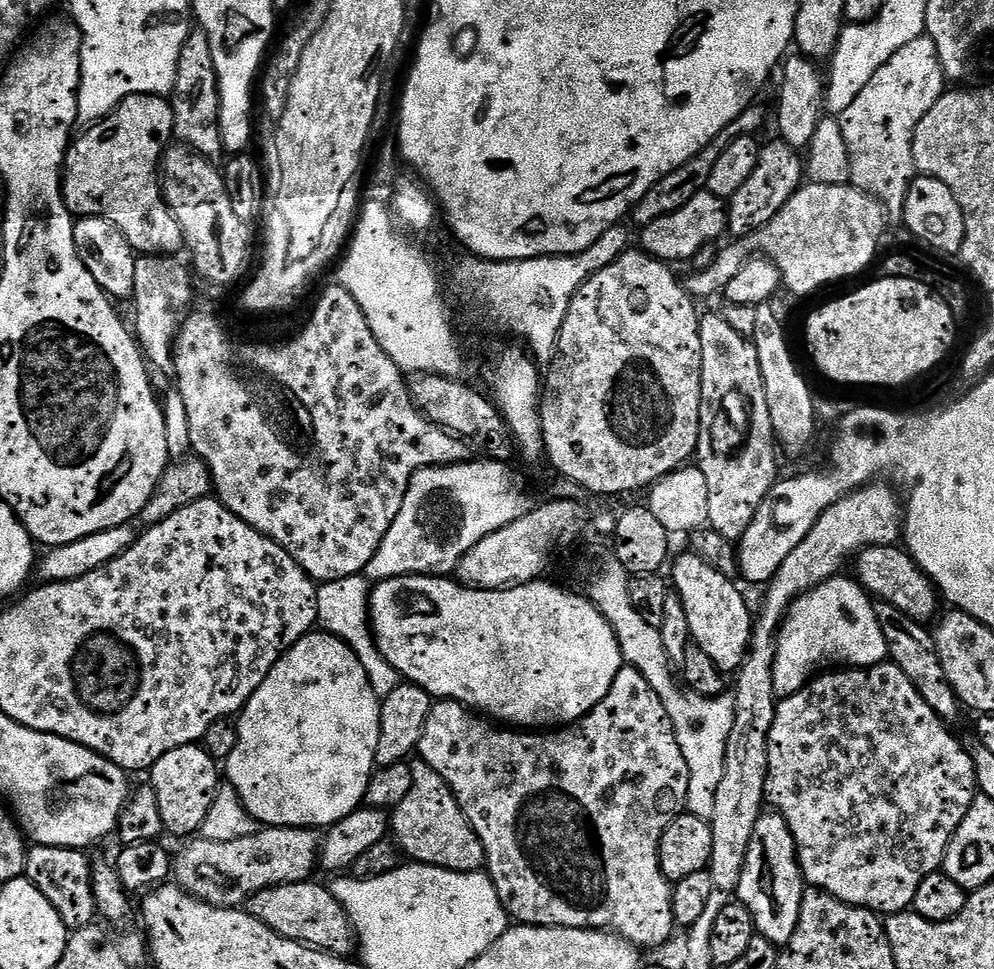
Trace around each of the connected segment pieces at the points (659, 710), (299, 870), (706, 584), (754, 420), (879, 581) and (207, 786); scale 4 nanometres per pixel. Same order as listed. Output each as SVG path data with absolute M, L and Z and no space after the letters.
M627 666L620 669L610 694L598 702L582 719L574 724L557 727L555 730L509 730L489 722L483 715L471 708L465 708L456 700L441 700L433 703L430 718L426 718L424 733L418 749L419 759L425 760L450 786L456 800L462 806L470 826L478 834L484 847L486 875L492 879L492 885L498 890L498 898L504 911L513 921L522 924L536 924L540 928L598 928L615 932L624 940L635 944L641 950L656 948L664 944L674 933L672 923L672 884L664 877L658 862L658 846L662 830L670 826L675 816L685 811L688 802L688 767L686 758L678 746L670 714L662 706L662 698L654 694L650 682L642 678L637 668Z
M267 826L261 827L254 834L250 834L246 838L234 838L234 842L214 842L213 840L206 840L203 838L193 839L180 853L175 853L174 856L174 880L179 884L184 891L189 892L191 896L198 897L202 902L213 904L219 908L240 908L247 905L248 899L255 894L267 888L274 886L282 886L283 884L293 884L294 882L302 882L303 880L312 880L314 874L312 871L317 871L318 861L320 859L320 846L322 843L322 836L315 828L270 828Z
M685 550L680 557L673 559L670 564L672 576L670 575L671 587L680 596L682 606L686 610L686 618L690 622L690 634L692 643L696 644L704 653L706 658L714 658L714 662L725 674L732 674L744 663L745 656L752 642L752 625L754 623L753 613L748 613L748 604L744 601L744 596L735 588L733 581L727 576L723 576L710 562L702 562L696 553Z
M718 314L701 315L700 337L702 398L698 440L704 447L698 452L698 466L706 474L706 486L710 486L708 524L722 538L739 542L778 479L778 441L766 406L758 354L751 339L739 336Z
M887 544L865 548L855 557L855 564L855 579L869 596L879 598L883 603L902 610L902 614L906 614L911 620L928 622L932 615L937 615L938 589L929 576L916 565L915 558L903 547Z
M199 743L187 744L178 750L170 750L166 754L162 754L162 758L158 758L158 762L152 765L150 786L154 790L154 794L158 794L158 807L162 810L162 822L169 833L173 832L176 836L192 838L203 829L206 814L210 814L210 806L222 783L221 769L219 772L216 768L219 768L217 761L213 760L212 755Z

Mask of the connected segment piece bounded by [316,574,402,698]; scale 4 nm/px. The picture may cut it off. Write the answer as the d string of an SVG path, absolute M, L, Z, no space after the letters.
M363 574L323 581L316 589L316 619L323 631L346 642L346 646L354 650L358 662L362 662L362 670L366 670L366 678L370 678L374 694L382 698L386 694L391 694L393 690L398 690L402 677L398 670L394 670L394 666L390 666L390 662L386 662L386 658L382 658L378 650L368 618L369 595L370 581Z

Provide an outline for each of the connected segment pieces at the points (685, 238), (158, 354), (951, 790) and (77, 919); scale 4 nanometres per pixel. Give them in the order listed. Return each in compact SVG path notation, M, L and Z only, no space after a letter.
M702 191L694 194L686 206L674 210L674 214L666 214L666 218L657 218L650 226L639 229L639 247L648 256L663 260L665 264L679 265L679 260L692 260L707 244L712 244L728 231L728 210L725 201L714 194Z
M140 254L136 257L134 290L131 295L131 299L136 300L134 335L139 343L140 351L144 353L145 361L153 369L173 367L172 349L176 347L176 336L180 333L180 328L188 319L190 309L193 307L191 304L194 276L189 265L185 261L184 264L176 256Z
M891 662L876 664L873 668L845 667L843 670L817 675L808 681L801 692L785 696L777 703L768 734L768 773L764 799L780 813L786 826L790 828L790 834L796 843L800 873L813 889L827 892L834 899L852 904L856 908L868 908L877 914L907 912L912 908L914 894L918 894L922 878L932 872L941 871L944 852L950 846L958 826L962 826L966 810L970 810L978 795L974 762L958 736L956 740L955 734L948 728L951 727L938 714L934 714L930 706L926 706L926 698L918 694L914 682L910 682L910 678L906 678L906 674L902 674L902 670L898 670L898 666Z
M36 844L27 849L24 858L24 876L34 887L42 890L42 898L46 898L46 902L58 910L58 918L62 918L62 922L72 932L82 930L98 920L92 885L92 864L84 856L87 855L78 848Z

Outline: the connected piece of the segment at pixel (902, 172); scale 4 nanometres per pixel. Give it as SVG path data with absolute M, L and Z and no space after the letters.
M925 34L896 51L893 58L883 64L882 69L870 78L857 98L838 117L850 155L850 182L853 187L862 189L881 202L889 225L899 225L903 221L905 196L909 192L909 182L916 175L912 150L914 130L945 91L946 77L937 56L937 47Z

